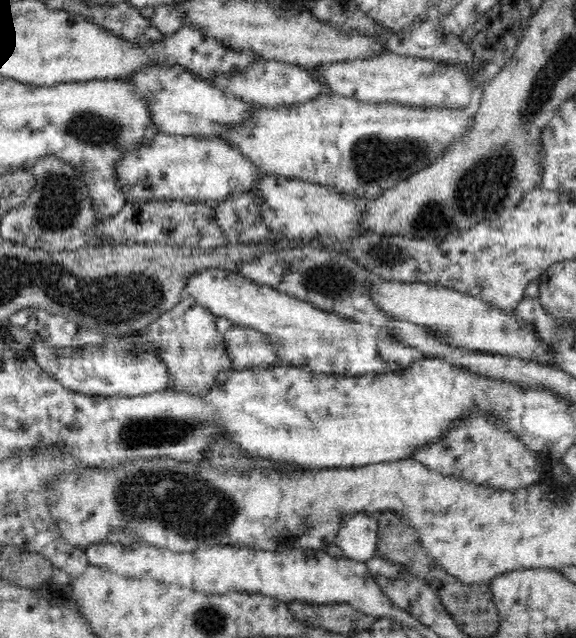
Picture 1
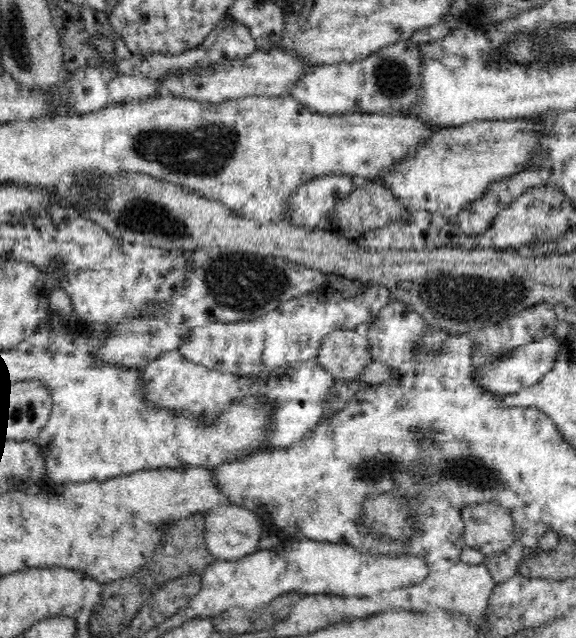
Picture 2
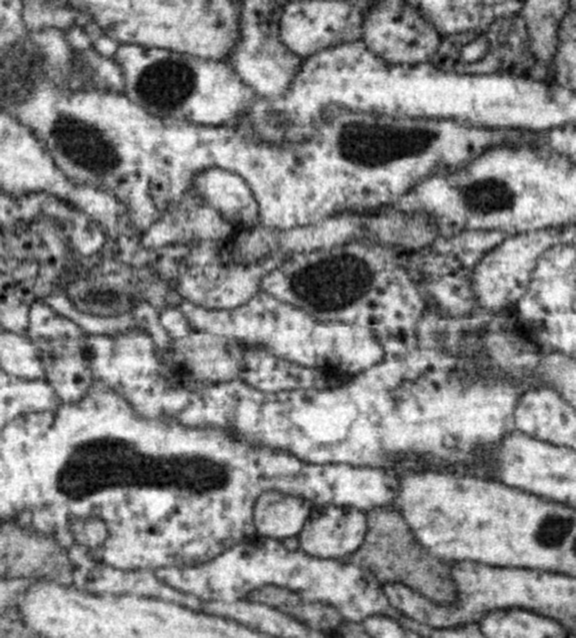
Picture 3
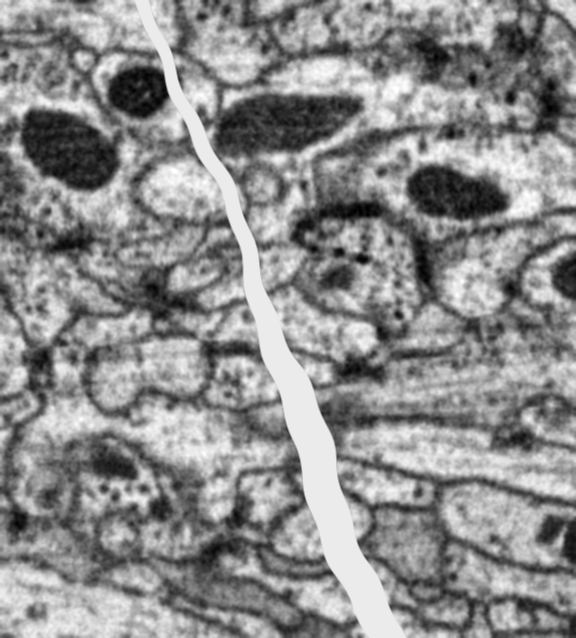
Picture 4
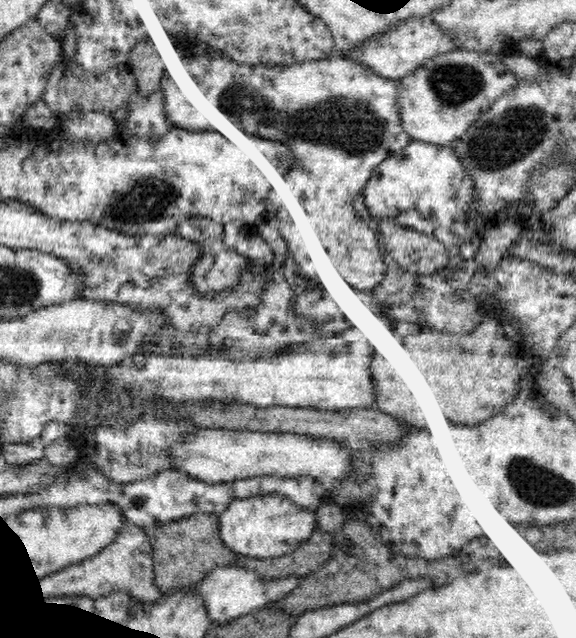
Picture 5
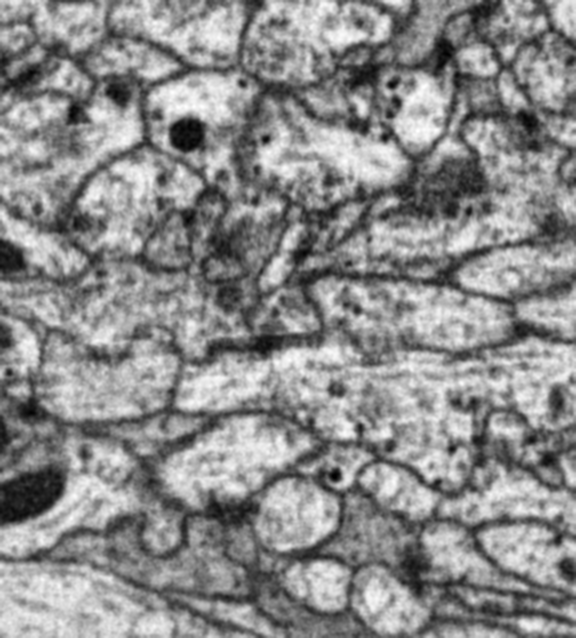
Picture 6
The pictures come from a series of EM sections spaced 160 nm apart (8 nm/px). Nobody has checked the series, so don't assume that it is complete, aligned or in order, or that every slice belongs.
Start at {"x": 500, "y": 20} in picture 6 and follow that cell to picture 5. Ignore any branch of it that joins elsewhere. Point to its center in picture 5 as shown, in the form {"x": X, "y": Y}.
{"x": 53, "y": 16}

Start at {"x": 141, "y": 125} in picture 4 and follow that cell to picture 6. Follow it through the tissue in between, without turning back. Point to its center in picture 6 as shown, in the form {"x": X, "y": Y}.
{"x": 27, "y": 156}

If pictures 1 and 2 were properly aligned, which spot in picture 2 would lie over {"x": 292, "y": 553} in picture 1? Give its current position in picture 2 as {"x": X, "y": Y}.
{"x": 283, "y": 553}

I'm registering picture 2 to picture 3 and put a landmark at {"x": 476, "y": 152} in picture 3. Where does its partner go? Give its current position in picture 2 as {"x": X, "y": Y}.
{"x": 99, "y": 152}

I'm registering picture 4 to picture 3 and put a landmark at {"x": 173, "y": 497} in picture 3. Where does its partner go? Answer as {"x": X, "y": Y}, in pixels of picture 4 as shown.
{"x": 166, "y": 500}

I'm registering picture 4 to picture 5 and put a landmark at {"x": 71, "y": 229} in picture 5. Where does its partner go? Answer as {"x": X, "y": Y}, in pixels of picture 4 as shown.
{"x": 504, "y": 221}

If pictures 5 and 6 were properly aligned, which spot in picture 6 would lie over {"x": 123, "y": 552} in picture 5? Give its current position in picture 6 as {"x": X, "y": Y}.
{"x": 448, "y": 549}

